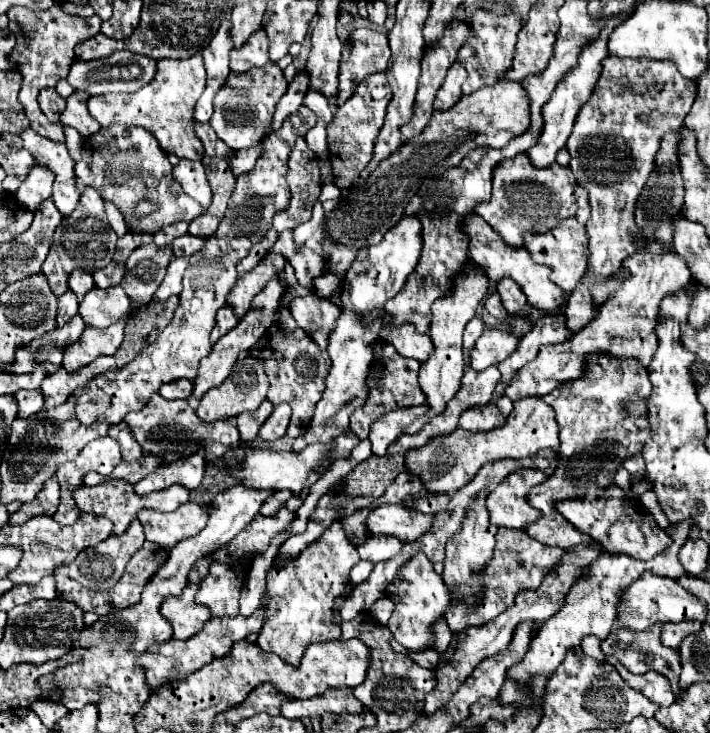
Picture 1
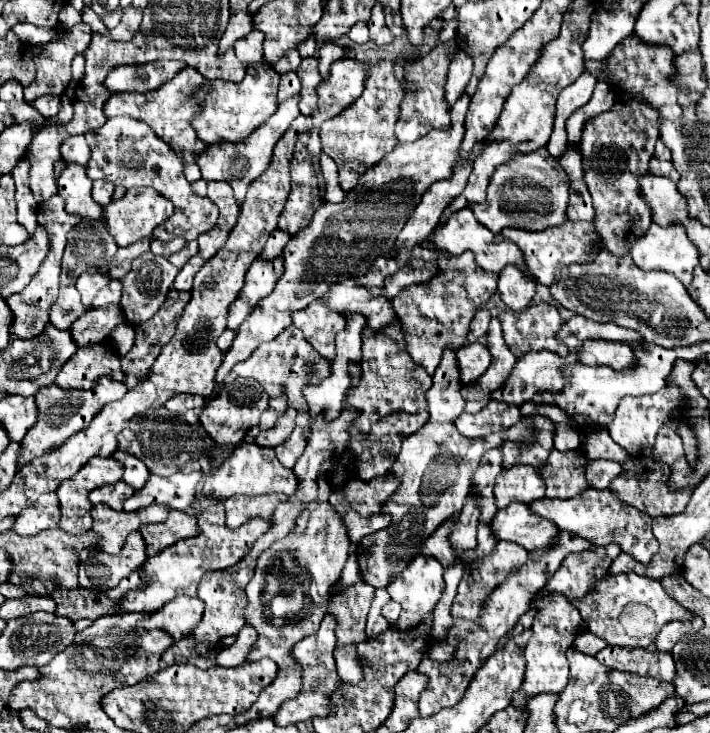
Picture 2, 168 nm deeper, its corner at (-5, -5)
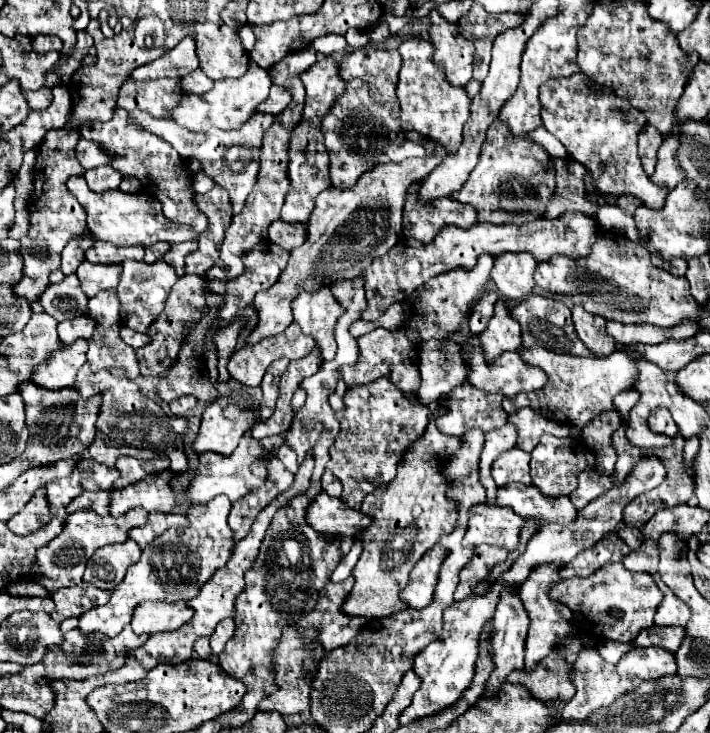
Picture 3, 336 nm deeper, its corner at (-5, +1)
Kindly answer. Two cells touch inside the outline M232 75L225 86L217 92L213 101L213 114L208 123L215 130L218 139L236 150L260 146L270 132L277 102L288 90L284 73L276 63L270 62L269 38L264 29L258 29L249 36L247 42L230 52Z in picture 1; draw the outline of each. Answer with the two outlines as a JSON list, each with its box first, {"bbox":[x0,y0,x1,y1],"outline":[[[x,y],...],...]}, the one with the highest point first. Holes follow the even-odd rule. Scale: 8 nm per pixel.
[{"bbox":[230,29,270,75],"outline":[[[258,29],[249,36],[247,42],[230,52],[230,69],[232,74],[240,75],[255,67],[270,63],[269,38],[264,29]]]},{"bbox":[208,62,288,151],"outline":[[[273,62],[266,63],[263,67],[255,67],[240,75],[229,75],[225,86],[214,98],[214,110],[208,123],[215,130],[218,139],[235,151],[260,146],[271,130],[277,102],[287,90],[288,82],[284,73]]]}]

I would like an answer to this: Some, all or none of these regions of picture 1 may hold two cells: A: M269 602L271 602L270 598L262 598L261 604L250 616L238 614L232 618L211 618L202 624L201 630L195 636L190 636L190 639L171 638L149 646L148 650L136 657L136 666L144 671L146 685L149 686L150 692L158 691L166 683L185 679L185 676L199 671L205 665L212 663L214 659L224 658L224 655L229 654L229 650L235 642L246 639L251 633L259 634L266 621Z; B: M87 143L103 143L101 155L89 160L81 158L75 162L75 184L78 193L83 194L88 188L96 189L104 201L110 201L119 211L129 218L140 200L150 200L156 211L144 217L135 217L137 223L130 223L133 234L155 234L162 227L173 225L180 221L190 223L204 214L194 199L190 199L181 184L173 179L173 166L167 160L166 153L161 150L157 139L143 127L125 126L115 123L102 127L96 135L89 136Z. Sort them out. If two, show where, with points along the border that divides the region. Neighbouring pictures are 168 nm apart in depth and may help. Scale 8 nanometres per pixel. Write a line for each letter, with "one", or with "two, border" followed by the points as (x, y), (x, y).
A: one
B: one

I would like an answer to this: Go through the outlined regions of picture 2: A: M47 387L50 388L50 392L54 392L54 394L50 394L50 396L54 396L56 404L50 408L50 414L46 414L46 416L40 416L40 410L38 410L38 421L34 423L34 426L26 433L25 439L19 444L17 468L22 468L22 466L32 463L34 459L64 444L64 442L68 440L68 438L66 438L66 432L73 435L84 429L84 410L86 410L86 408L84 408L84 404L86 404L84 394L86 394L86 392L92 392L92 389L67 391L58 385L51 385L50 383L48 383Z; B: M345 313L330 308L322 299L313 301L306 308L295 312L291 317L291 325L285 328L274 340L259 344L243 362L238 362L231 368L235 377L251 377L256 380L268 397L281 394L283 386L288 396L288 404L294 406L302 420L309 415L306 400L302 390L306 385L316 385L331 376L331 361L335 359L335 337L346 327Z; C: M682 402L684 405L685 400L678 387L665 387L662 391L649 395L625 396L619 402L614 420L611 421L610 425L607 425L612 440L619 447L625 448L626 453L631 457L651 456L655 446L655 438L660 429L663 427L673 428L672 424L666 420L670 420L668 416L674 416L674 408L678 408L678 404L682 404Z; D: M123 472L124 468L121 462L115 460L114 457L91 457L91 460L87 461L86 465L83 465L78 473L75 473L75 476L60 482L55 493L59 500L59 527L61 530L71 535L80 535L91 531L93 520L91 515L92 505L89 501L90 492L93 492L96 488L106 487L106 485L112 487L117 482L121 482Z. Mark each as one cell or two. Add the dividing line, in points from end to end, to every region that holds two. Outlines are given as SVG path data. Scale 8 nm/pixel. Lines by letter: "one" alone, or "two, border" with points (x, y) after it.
A: one
B: two, border (292, 321), (313, 349), (330, 361)
C: one
D: one

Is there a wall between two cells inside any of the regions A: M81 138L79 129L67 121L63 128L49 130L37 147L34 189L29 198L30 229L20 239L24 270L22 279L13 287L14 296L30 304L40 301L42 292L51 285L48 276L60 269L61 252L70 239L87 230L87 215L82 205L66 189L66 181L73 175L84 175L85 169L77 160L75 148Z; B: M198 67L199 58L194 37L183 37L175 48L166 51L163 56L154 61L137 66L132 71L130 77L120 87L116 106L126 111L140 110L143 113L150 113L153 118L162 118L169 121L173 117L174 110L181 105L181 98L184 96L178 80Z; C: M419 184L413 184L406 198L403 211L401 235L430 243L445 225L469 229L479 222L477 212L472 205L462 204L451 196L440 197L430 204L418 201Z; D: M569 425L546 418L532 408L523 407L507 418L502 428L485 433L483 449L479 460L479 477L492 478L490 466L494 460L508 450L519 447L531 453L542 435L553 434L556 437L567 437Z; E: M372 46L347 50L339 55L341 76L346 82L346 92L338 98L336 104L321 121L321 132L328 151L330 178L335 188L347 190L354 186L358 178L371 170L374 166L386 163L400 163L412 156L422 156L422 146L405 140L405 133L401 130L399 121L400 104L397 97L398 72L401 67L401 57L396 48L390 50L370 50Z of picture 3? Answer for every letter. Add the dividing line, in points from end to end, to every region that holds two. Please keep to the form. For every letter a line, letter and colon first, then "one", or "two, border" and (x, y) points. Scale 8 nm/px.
A: one
B: two, border (129, 77), (135, 80), (153, 80), (162, 77), (177, 80)
C: one
D: two, border (507, 423), (511, 424), (516, 431), (517, 446)
E: one

